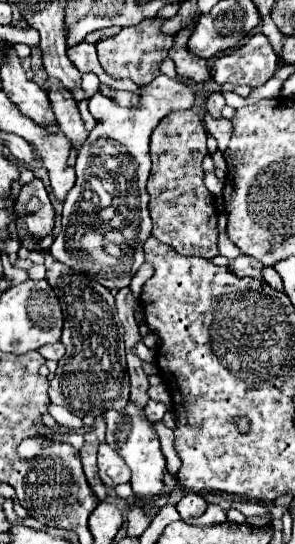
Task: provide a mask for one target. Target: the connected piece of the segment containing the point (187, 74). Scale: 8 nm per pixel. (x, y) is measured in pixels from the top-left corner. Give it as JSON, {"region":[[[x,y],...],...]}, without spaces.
{"region":[[[192,26],[180,30],[176,34],[176,40],[174,40],[174,46],[170,48],[170,58],[174,60],[176,64],[176,72],[192,82],[204,82],[204,80],[210,80],[210,70],[208,70],[208,62],[190,54],[186,50],[186,42],[188,42],[188,36],[192,32]]]}

